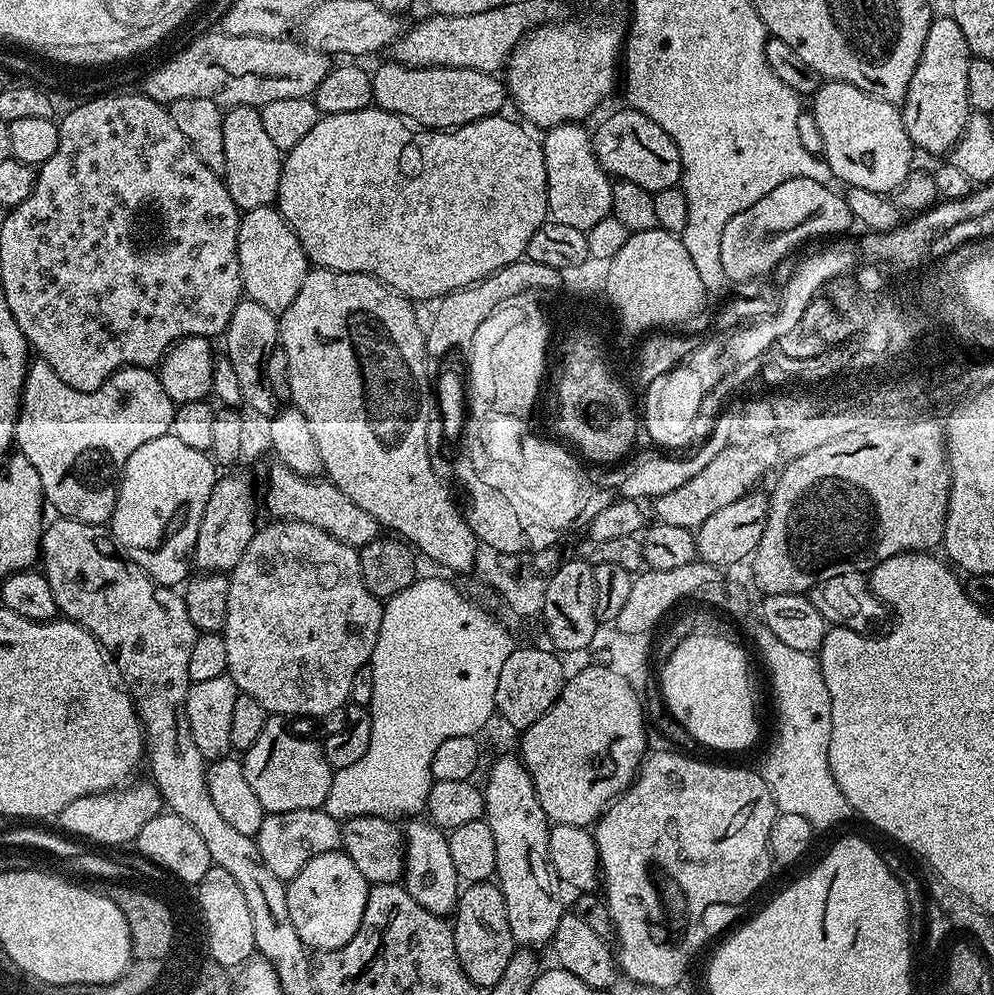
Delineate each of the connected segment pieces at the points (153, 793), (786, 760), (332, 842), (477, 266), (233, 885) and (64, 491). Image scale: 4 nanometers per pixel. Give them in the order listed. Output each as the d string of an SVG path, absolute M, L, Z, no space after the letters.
M145 782L141 788L128 788L123 790L113 790L111 792L95 792L93 796L83 796L74 802L70 802L70 806L66 806L61 810L58 823L61 824L63 831L69 837L77 838L81 836L84 840L93 840L96 844L122 844L124 846L127 842L135 841L137 834L142 830L142 826L146 826L146 822L150 818L161 815L162 801L160 792L157 790L156 785L151 782Z
M763 626L757 628L756 644L760 647L760 656L764 659L765 666L768 667L768 676L772 679L772 696L776 699L776 741L773 742L764 765L759 765L760 777L766 782L780 812L799 814L816 830L832 828L850 816L850 809L848 800L842 790L838 790L838 782L834 782L834 774L828 765L832 707L830 690L826 690L826 678L822 678L822 666L813 653L794 650L791 646L786 646L786 642L781 642L770 629Z
M323 808L269 812L254 839L262 854L262 862L266 862L266 866L270 866L280 880L287 882L296 877L298 870L302 870L310 858L337 851L341 847L341 827L341 821L334 819Z
M375 106L350 110L350 114L321 115L314 130L310 130L310 134L306 134L306 138L302 138L302 142L298 142L298 146L291 148L283 157L276 195L278 211L294 230L302 250L315 267L328 268L331 272L361 272L373 276L387 288L392 288L413 302L440 300L449 292L468 288L521 259L528 251L528 243L534 230L538 230L549 219L544 150L541 141L537 137L535 140L527 132L529 129L523 123L520 124L507 120L504 114L497 114L483 116L482 119L464 124L461 128L413 130L401 117Z
M215 866L206 870L198 885L198 901L202 928L204 932L208 931L207 955L226 970L239 969L253 959L256 952L254 925L250 919L250 909L246 907L246 897L238 882L234 882L234 874Z
M36 358L29 363L28 373L24 379L24 389L20 395L20 416L16 420L16 439L14 444L18 449L19 455L25 456L30 462L30 466L34 466L34 470L38 470L38 478L42 478L44 499L50 505L51 511L53 508L56 514L69 520L104 526L112 519L112 511L116 505L116 490L120 487L120 473L125 462L130 458L130 454L134 454L134 450L138 450L138 446L144 445L145 442L169 435L172 431L172 419L175 413L176 405L172 403L172 399L166 394L166 390L162 390L162 382L159 375L152 368L125 366L113 372L104 381L104 384L95 388L94 391L79 392L70 386L66 386L66 382L62 382L62 378L58 378L58 374L54 374L54 370L50 370L47 362Z

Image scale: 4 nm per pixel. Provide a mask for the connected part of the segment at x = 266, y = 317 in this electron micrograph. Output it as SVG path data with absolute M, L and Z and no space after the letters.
M247 298L241 299L234 314L230 314L228 327L222 333L225 348L223 351L228 361L234 365L235 372L238 373L244 404L252 407L258 415L264 416L263 418L271 417L278 408L271 386L264 381L264 367L267 366L272 351L277 351L279 338L280 326L277 313L266 310L266 306L258 306L258 302Z

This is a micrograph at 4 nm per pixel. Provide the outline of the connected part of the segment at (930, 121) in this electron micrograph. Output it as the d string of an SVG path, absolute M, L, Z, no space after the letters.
M951 14L937 15L926 34L926 46L922 46L922 58L914 70L914 78L910 78L908 93L902 105L906 134L919 151L921 148L924 152L948 154L951 153L952 147L959 142L970 115L968 95L966 94L966 70L970 70L972 59L974 57L968 50L968 43L962 30L958 27L958 22L954 22Z

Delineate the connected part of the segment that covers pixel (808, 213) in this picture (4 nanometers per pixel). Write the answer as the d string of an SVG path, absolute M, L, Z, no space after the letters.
M810 178L791 179L730 218L722 230L720 249L722 270L729 283L750 282L766 276L801 245L802 248L817 240L843 235L840 233L853 227L849 204L841 193L832 190L829 185Z

